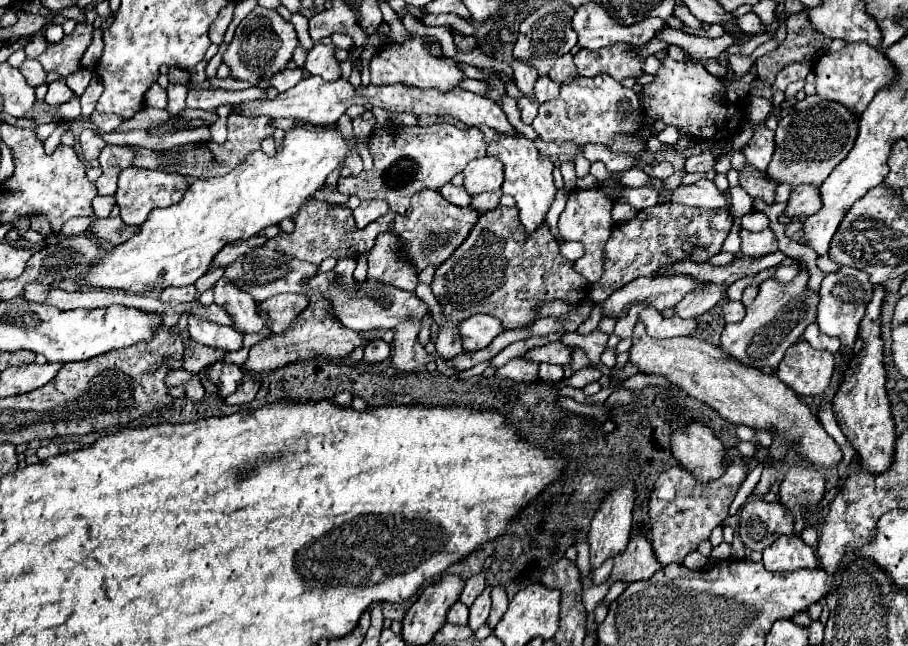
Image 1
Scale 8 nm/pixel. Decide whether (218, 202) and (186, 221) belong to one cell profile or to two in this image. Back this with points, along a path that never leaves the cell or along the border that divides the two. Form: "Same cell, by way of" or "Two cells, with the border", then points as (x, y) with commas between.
Same cell, by way of (206, 223)

